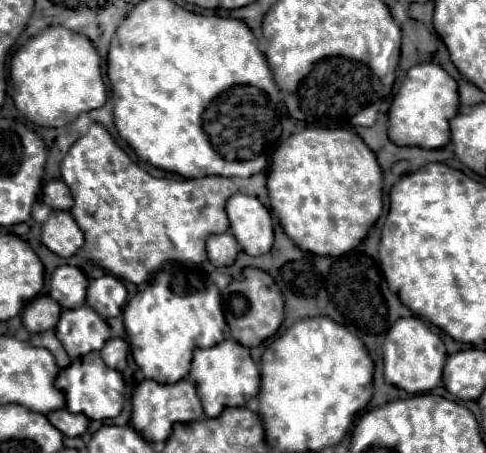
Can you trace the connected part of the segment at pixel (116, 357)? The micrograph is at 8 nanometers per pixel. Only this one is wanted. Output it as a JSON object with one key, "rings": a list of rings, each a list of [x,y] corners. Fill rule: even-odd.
{"rings":[[[109,339],[109,343],[105,343],[105,347],[101,349],[101,357],[105,359],[107,367],[123,373],[127,369],[127,343],[123,339]]]}

